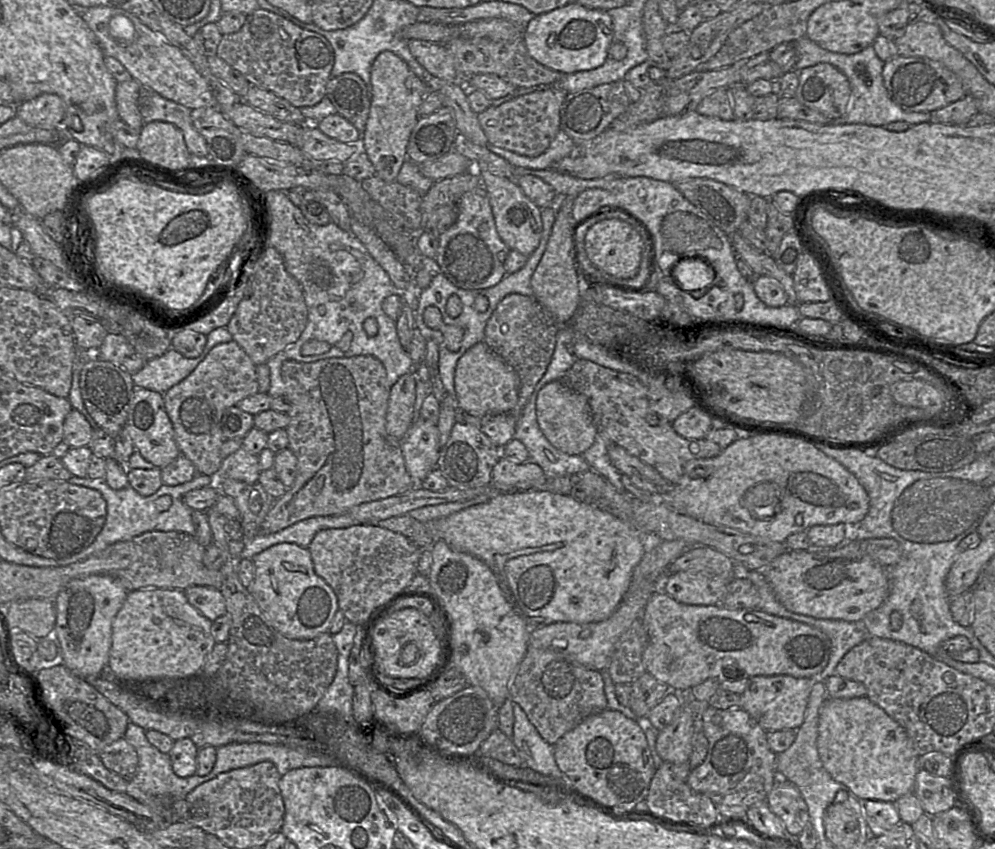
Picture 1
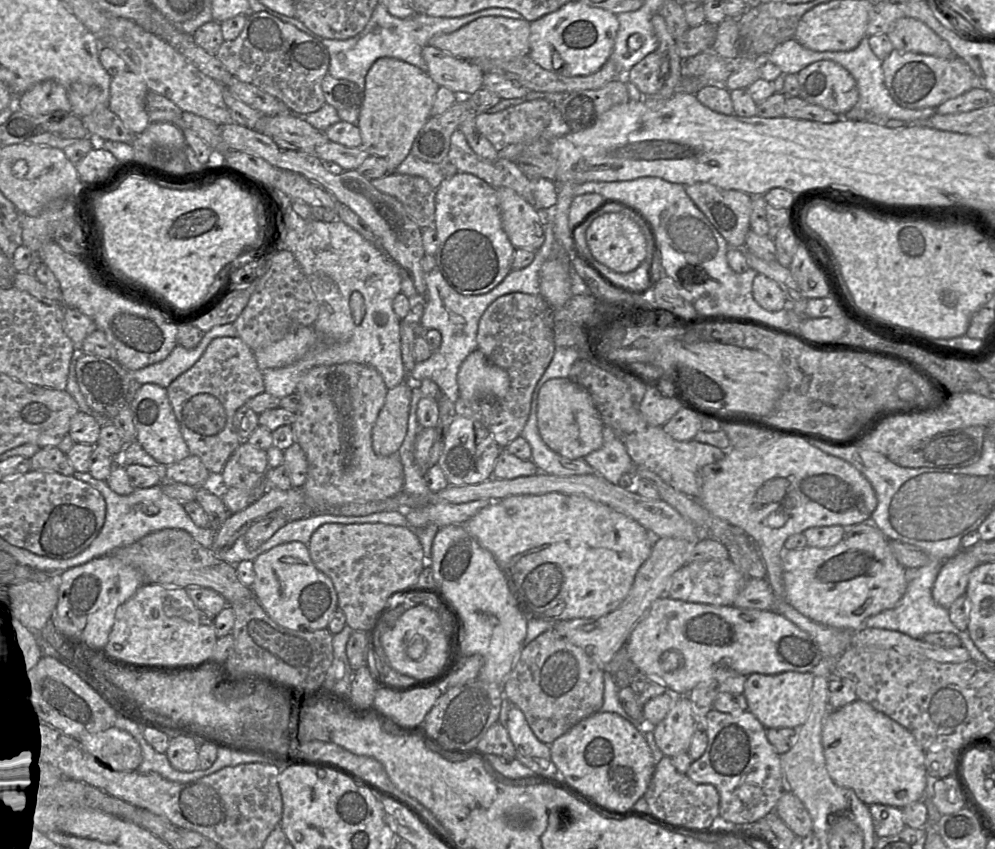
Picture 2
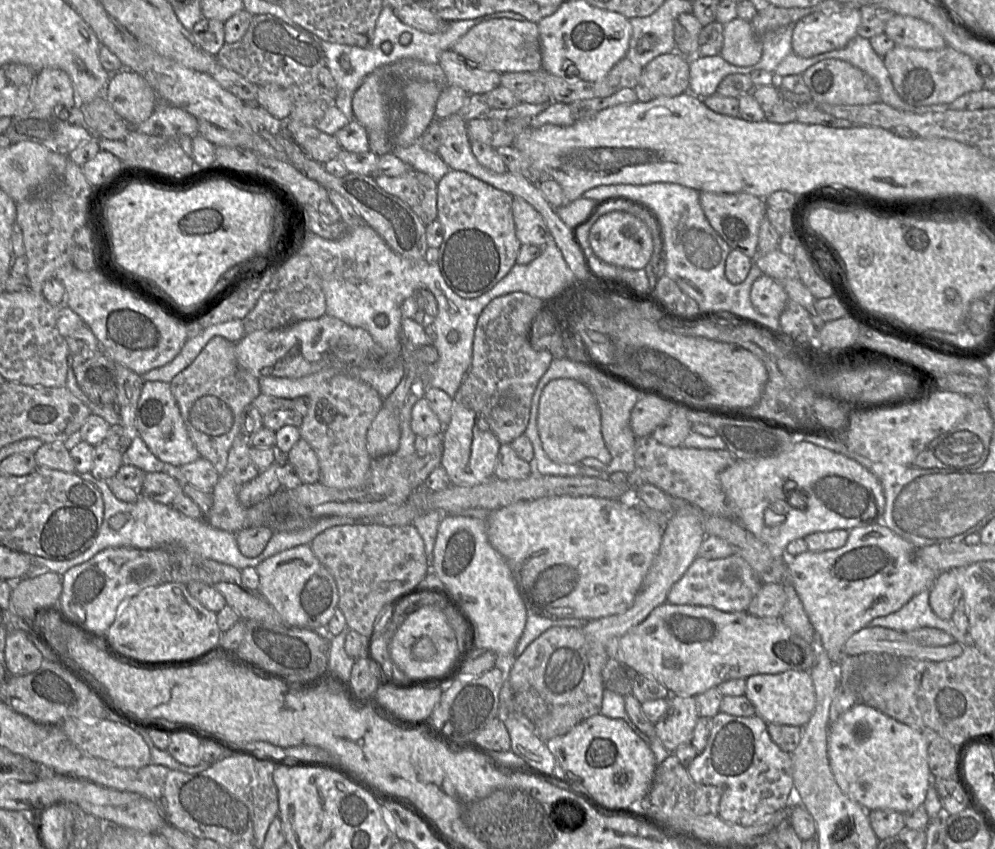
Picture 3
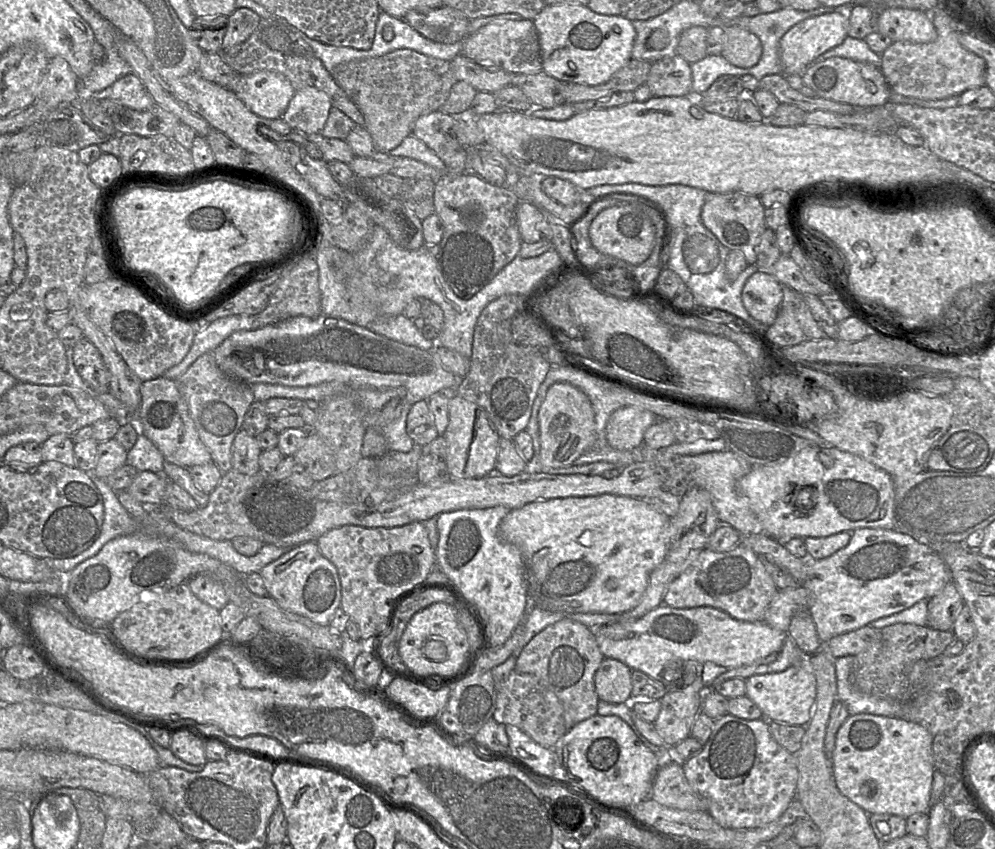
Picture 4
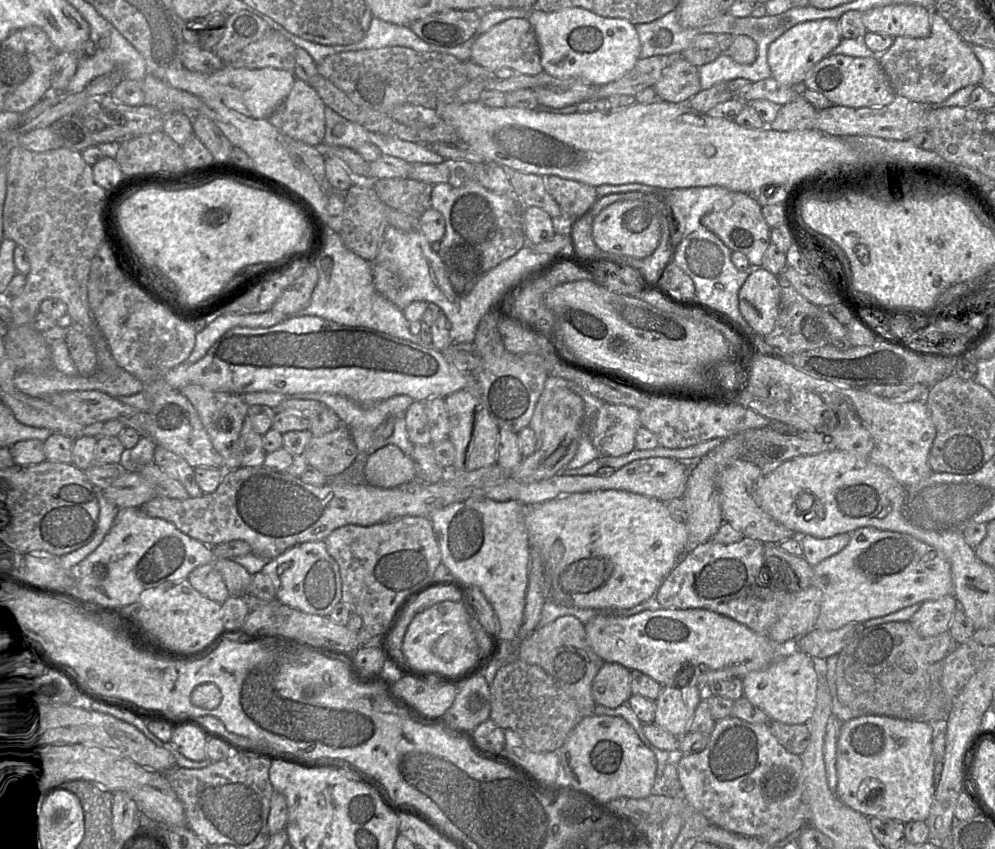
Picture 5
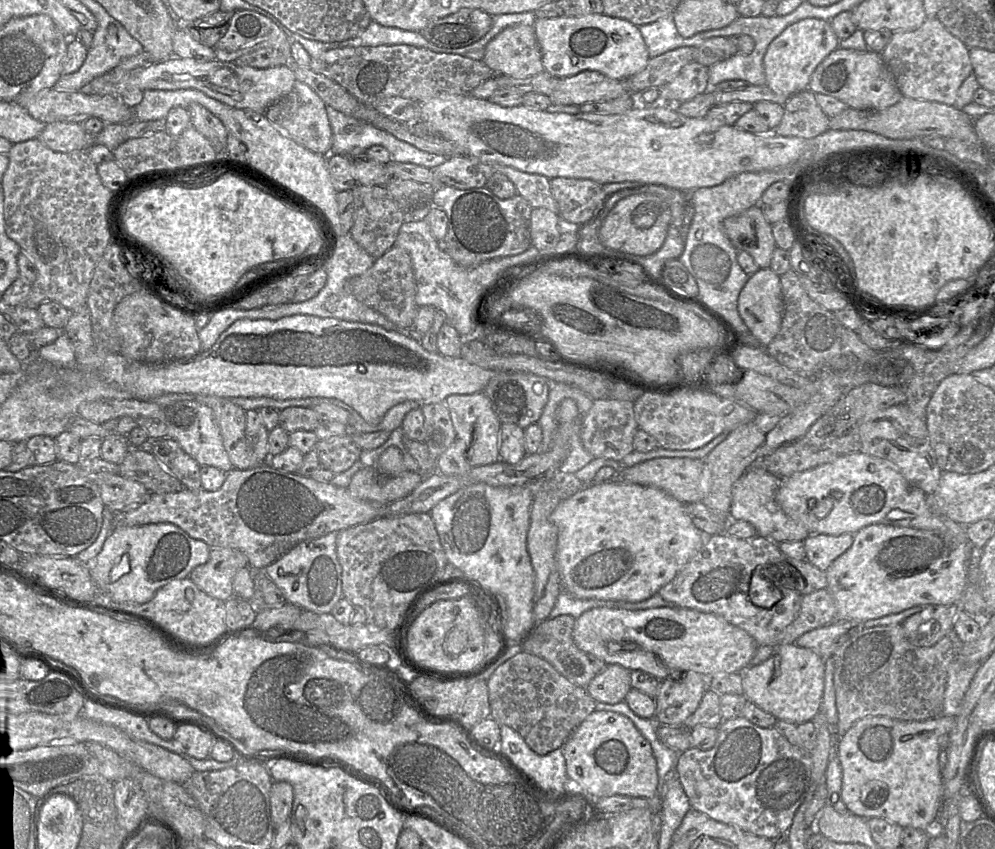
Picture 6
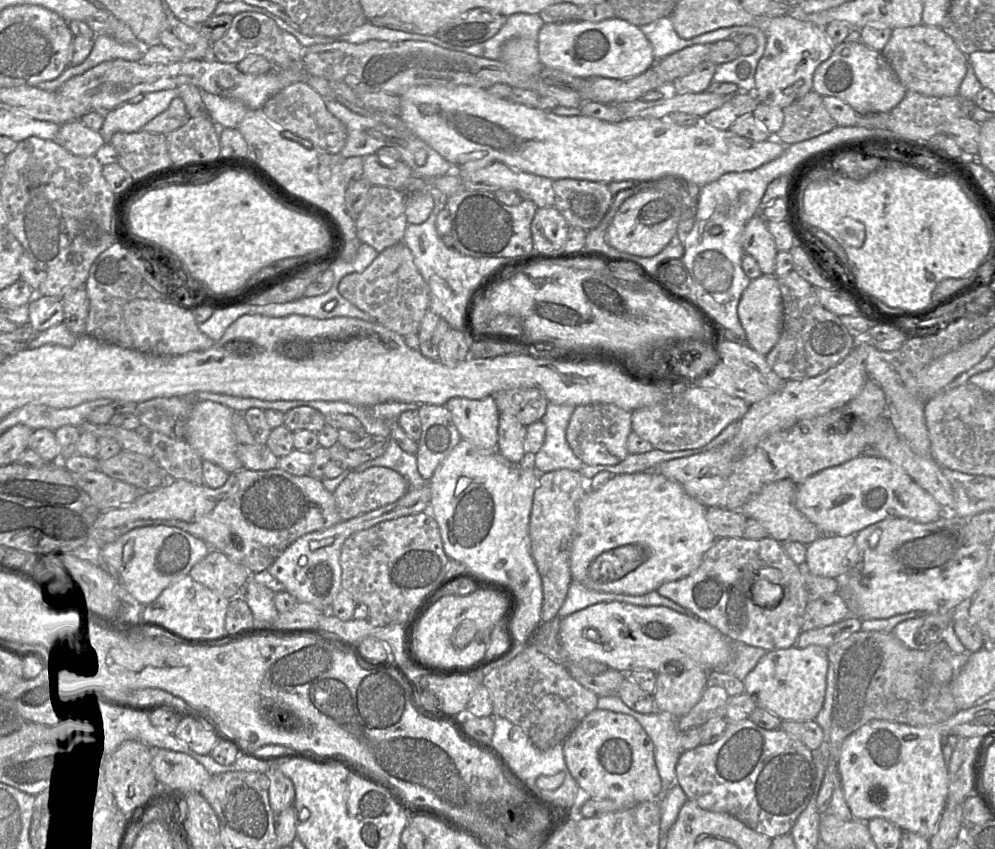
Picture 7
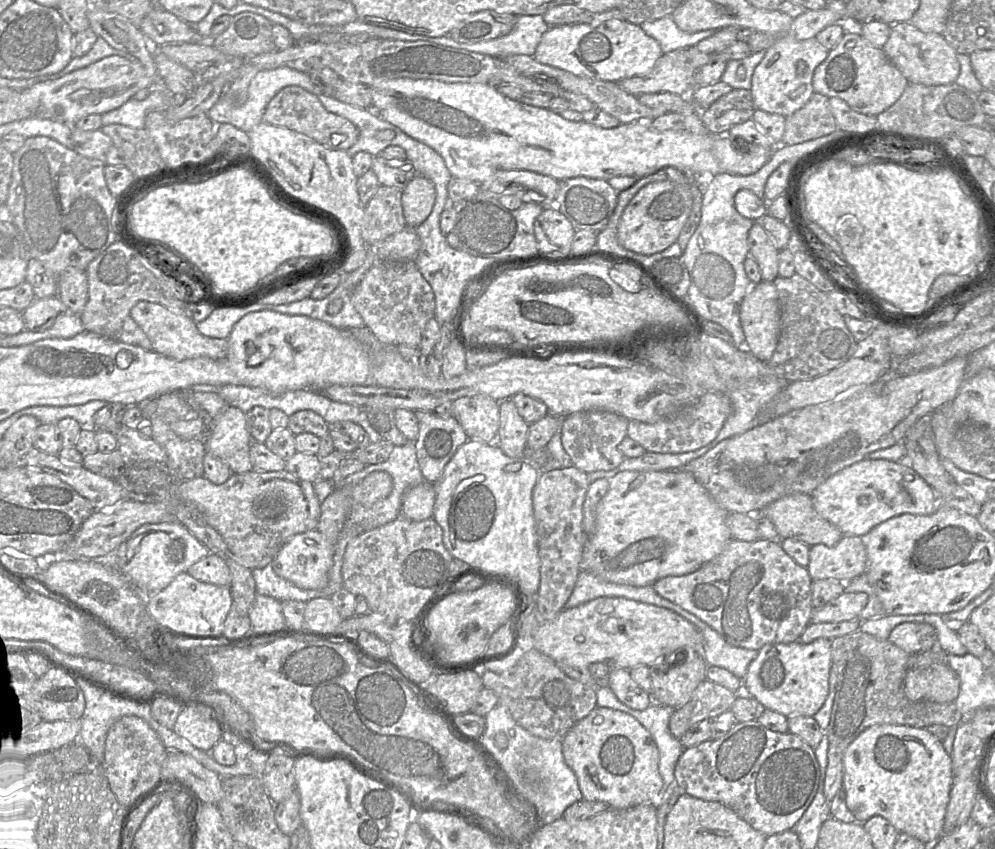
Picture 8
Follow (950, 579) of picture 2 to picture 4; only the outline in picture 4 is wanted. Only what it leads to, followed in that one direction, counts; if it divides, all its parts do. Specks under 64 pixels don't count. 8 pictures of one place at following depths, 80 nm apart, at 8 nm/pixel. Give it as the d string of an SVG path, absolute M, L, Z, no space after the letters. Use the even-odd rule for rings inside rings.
M953 581L928 600L928 626L939 631L952 631L954 622L964 605Z

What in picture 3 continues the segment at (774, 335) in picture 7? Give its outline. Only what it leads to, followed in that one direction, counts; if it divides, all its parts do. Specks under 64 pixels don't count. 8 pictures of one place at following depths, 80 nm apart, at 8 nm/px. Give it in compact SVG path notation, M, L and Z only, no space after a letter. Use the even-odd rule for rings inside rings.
M762 274L751 286L750 301L760 314L779 319L788 296L780 282Z

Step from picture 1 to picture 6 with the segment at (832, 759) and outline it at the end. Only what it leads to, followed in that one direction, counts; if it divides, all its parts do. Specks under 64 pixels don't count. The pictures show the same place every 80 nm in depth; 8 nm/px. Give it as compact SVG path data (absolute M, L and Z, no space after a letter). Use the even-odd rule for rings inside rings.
M867 716L858 720L838 738L841 797L849 812L865 819L884 818L902 828L933 829L944 790L938 738L949 734L954 726L955 716L923 721L884 716Z

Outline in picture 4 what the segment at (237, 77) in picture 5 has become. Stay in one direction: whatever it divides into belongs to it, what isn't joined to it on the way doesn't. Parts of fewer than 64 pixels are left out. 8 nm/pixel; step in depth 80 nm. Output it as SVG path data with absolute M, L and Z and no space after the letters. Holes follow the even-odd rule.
M259 71L242 75L238 91L233 91L257 116L281 118L295 94L291 82L281 73Z

